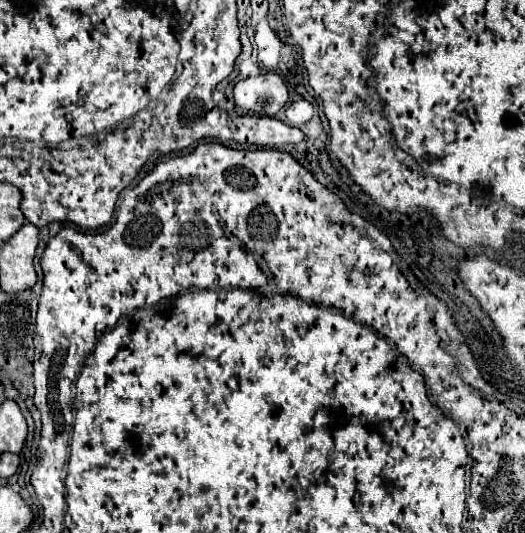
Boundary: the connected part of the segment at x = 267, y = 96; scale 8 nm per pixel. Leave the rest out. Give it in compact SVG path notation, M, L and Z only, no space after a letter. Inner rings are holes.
M265 73L247 77L235 85L235 105L241 113L277 115L287 103L287 85L281 75Z

